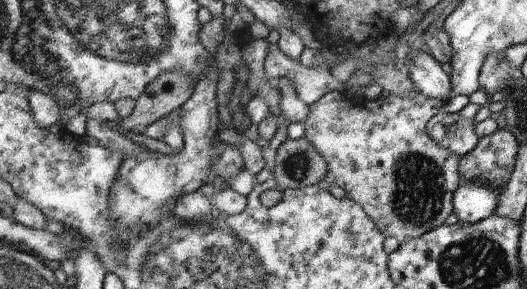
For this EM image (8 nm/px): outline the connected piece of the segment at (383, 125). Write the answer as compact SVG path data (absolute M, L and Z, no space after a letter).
M334 89L309 105L307 119L303 122L304 138L310 140L328 162L329 169L324 179L346 190L347 196L367 211L386 236L394 236L401 244L446 222L452 214L452 194L455 194L454 190L459 188L462 180L462 158L434 142L425 131L427 122L439 113L441 106L442 102L436 98L419 93L407 97L383 93L376 100L352 104L343 96L341 89Z

